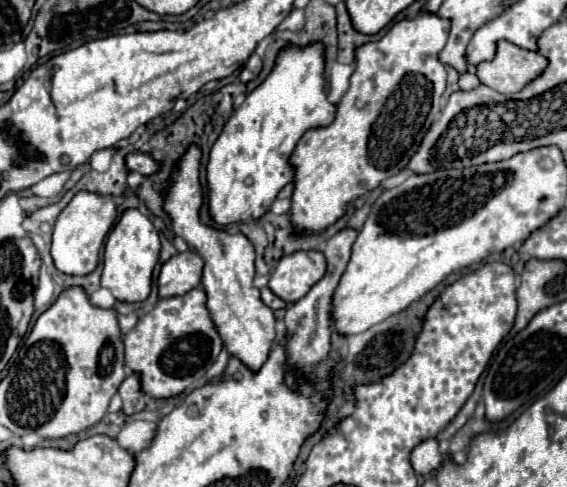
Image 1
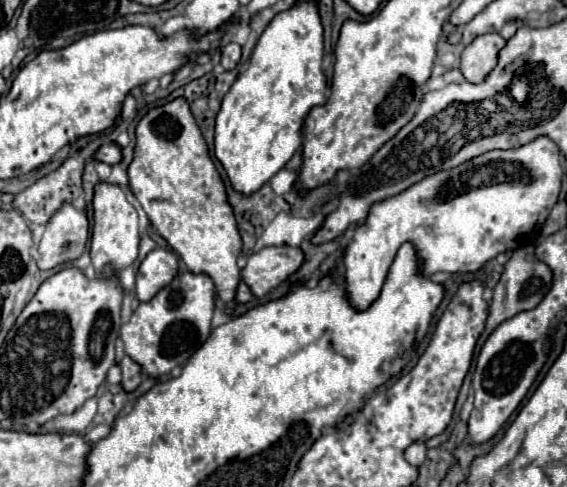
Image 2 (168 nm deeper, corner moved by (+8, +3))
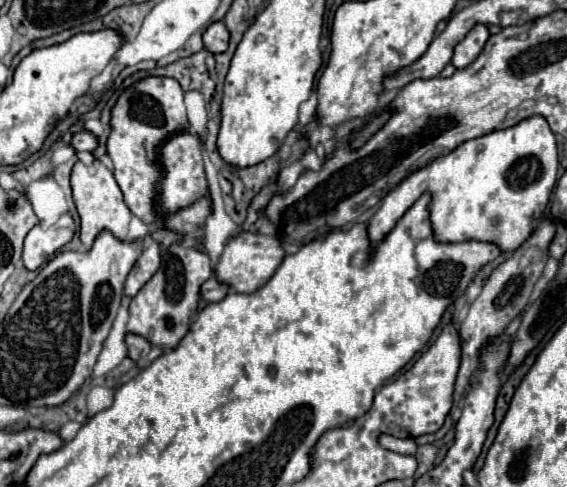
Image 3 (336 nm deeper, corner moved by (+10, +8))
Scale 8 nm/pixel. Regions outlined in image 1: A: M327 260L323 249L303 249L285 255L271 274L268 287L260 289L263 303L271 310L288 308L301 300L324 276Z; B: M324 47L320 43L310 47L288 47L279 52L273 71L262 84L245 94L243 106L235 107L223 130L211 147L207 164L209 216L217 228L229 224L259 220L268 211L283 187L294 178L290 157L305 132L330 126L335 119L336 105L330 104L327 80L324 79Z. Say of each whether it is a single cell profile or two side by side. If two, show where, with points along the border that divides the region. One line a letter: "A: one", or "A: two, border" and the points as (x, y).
A: two, border (267, 287), (278, 295), (288, 304)
B: one

